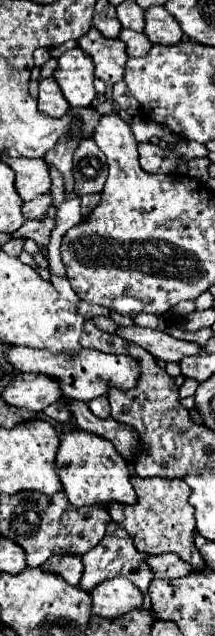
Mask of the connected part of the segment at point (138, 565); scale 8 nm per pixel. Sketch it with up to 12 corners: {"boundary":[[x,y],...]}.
{"boundary":[[110,521],[106,535],[82,555],[78,587],[98,583],[122,575],[151,601],[154,573],[122,525]]}

